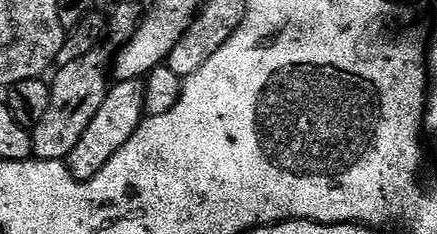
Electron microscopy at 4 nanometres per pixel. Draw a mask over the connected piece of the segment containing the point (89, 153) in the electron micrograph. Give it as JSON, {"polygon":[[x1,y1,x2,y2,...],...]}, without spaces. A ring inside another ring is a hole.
{"polygon":[[143,79,113,83,109,87,106,102,102,102,102,110,98,110,94,122,90,122,86,134,82,134,82,142,78,142,78,146,72,151,72,175,78,180,95,180,98,173,104,171,109,160,139,131,146,116,147,104,148,91]]}

